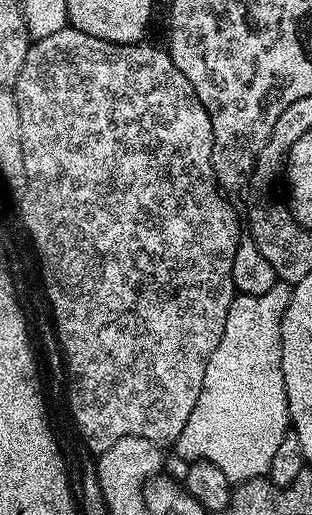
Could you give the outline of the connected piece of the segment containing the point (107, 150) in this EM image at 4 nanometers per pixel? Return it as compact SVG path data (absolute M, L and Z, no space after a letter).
M71 25L63 27L58 33L50 37L42 37L35 40L29 46L26 53L26 61L22 61L22 73L16 78L16 100L18 101L18 121L21 122L23 132L24 162L26 164L26 194L24 195L24 217L26 229L34 253L40 257L40 275L44 278L44 285L48 293L48 301L52 305L52 319L56 322L56 335L60 338L60 347L64 350L64 363L68 366L68 407L72 410L72 419L84 438L84 443L93 453L99 453L110 449L114 441L122 441L122 437L146 437L146 441L154 441L161 445L175 444L176 438L186 426L186 420L190 413L194 413L194 405L198 405L198 393L202 393L202 377L206 377L206 361L210 361L210 353L218 349L218 341L222 341L222 329L226 329L226 313L230 309L232 300L238 292L232 280L234 269L234 253L238 249L242 238L242 223L236 220L236 211L228 204L229 196L225 194L219 183L216 182L216 174L212 168L212 126L210 117L198 101L198 93L182 77L182 73L174 65L172 56L167 50L156 47L144 47L135 43L107 43L101 39L90 37L90 33L82 33Z

